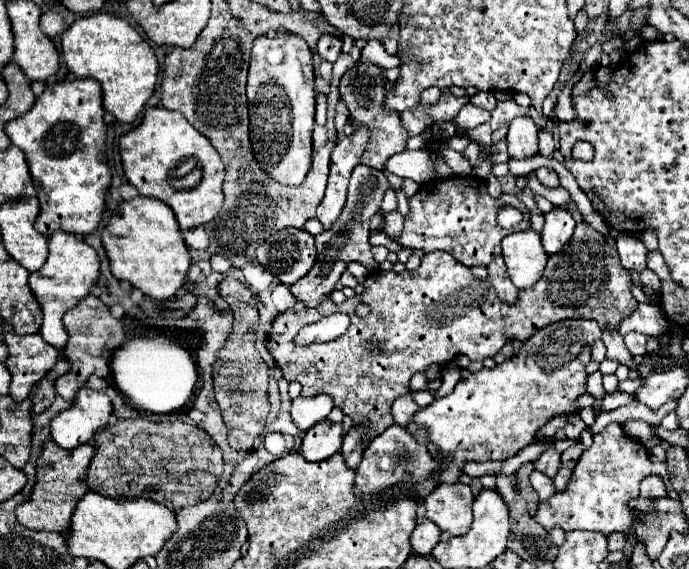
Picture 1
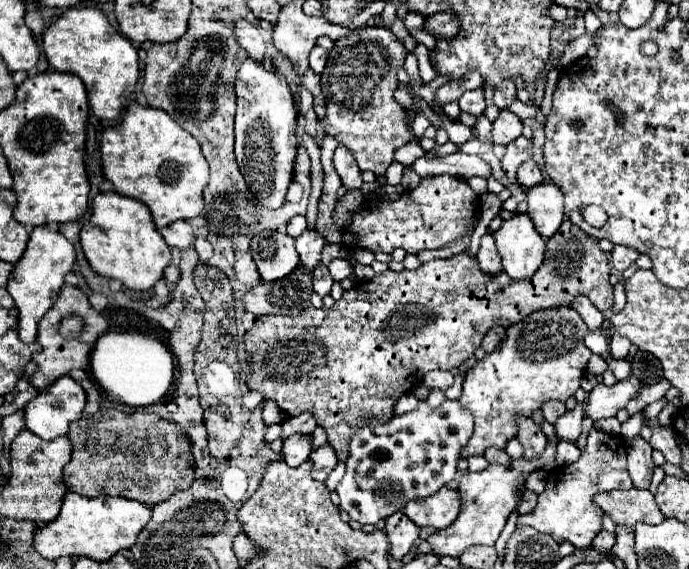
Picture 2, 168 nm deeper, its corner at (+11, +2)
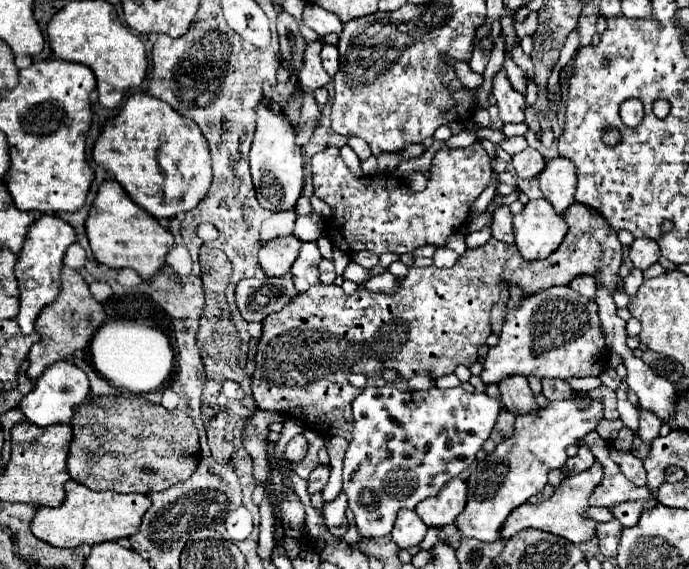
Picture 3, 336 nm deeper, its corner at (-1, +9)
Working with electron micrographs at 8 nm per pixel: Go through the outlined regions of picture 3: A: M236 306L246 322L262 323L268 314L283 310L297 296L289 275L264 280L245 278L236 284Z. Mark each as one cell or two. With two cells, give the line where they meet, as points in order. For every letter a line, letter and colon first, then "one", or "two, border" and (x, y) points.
A: one

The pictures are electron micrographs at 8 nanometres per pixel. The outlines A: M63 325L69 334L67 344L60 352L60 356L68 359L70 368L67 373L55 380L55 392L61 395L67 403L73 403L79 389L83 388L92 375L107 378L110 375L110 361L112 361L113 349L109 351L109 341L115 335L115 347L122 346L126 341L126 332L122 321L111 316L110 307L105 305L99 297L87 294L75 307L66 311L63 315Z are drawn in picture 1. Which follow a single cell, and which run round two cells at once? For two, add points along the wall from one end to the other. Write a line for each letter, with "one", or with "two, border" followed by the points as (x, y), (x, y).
A: one

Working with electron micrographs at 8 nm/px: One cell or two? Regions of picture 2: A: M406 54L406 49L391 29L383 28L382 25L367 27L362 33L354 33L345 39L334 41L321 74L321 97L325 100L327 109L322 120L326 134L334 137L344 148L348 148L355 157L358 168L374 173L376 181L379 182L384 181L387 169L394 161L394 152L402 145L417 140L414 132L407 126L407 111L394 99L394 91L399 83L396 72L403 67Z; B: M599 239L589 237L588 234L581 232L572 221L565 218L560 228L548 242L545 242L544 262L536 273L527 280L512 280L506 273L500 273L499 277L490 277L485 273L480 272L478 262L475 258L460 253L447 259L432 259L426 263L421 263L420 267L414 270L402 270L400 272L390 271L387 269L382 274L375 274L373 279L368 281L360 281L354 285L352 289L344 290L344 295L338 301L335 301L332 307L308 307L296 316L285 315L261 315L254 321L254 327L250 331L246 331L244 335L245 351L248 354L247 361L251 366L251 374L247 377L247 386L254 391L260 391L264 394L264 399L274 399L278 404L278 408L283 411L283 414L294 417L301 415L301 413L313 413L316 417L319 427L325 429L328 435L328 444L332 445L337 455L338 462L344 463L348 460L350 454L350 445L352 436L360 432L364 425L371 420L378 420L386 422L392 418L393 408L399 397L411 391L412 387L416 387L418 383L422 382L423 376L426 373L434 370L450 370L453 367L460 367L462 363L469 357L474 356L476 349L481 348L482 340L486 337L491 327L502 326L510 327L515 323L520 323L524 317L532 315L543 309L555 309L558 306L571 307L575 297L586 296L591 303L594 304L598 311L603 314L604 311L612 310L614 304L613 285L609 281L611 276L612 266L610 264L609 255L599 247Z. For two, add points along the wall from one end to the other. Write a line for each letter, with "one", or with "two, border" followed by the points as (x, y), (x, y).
A: one
B: one

